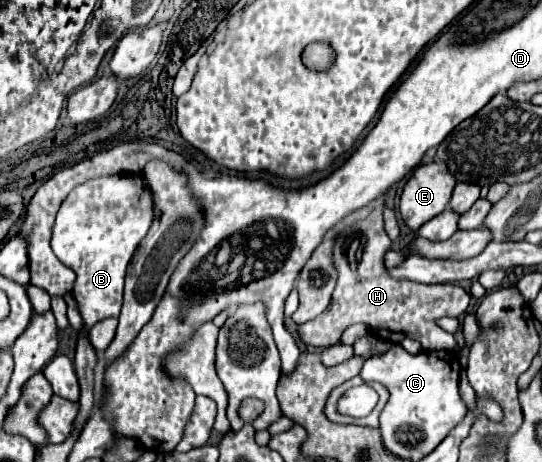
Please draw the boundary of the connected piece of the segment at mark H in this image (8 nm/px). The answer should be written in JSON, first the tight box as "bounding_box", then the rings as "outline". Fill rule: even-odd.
{"bounding_box":[299,204,471,352],"outline":[[[375,204],[375,206],[365,210],[365,216],[353,214],[353,224],[339,226],[339,230],[335,234],[335,242],[333,242],[333,254],[331,254],[335,270],[339,274],[337,286],[333,292],[333,300],[327,306],[325,314],[321,314],[315,320],[309,320],[309,322],[299,326],[301,340],[309,346],[325,348],[325,346],[339,342],[339,338],[347,326],[351,326],[355,322],[363,322],[375,334],[379,334],[379,338],[389,340],[389,342],[401,342],[403,338],[413,338],[413,340],[423,344],[423,350],[457,352],[457,342],[453,338],[453,334],[441,330],[435,324],[435,320],[443,318],[443,316],[461,316],[467,310],[471,296],[459,284],[451,284],[451,282],[427,286],[427,284],[417,284],[417,282],[409,282],[409,280],[395,280],[389,276],[387,268],[383,266],[383,254],[385,254],[385,250],[389,250],[391,240],[385,232],[385,226],[383,226],[383,208],[385,208],[385,204]]]}

